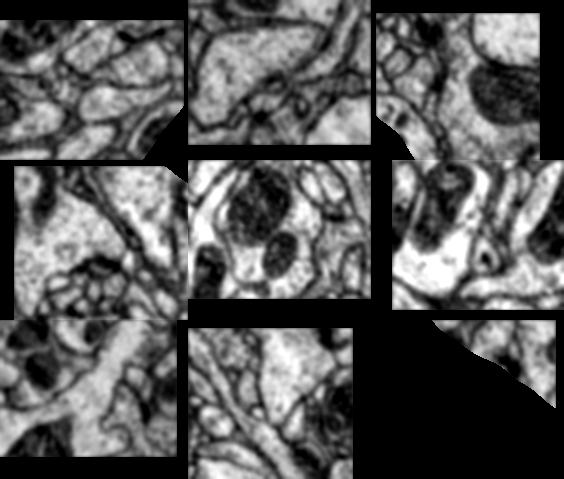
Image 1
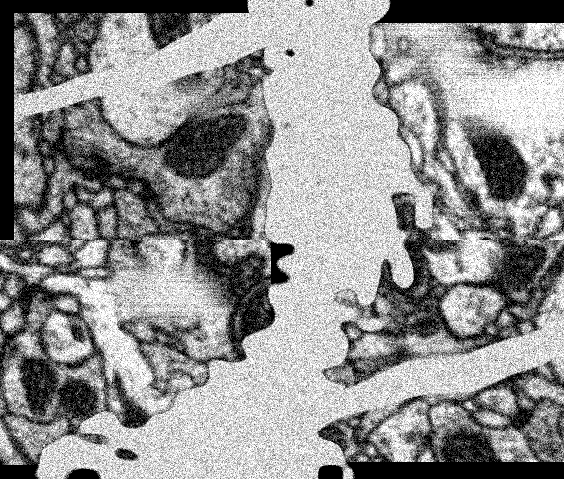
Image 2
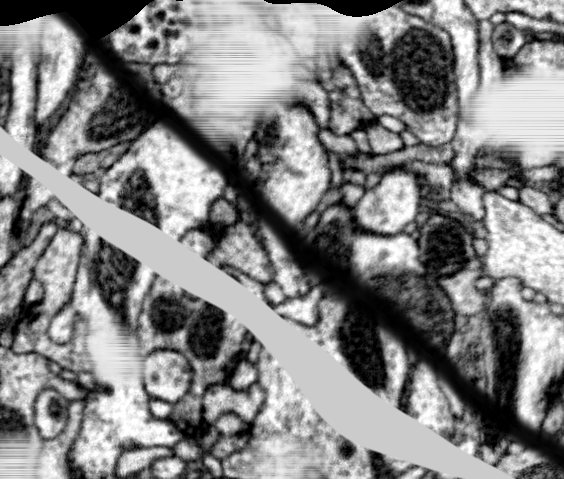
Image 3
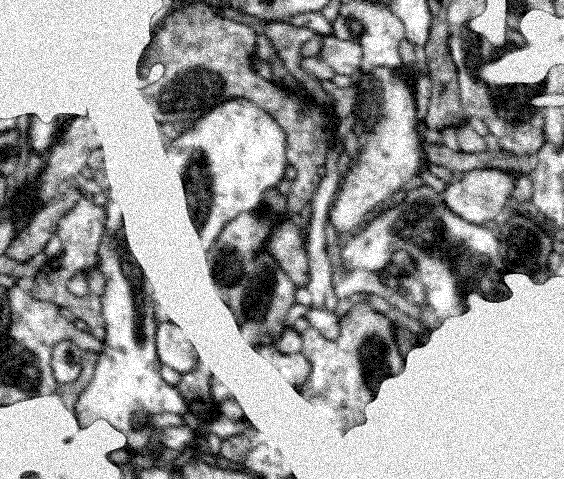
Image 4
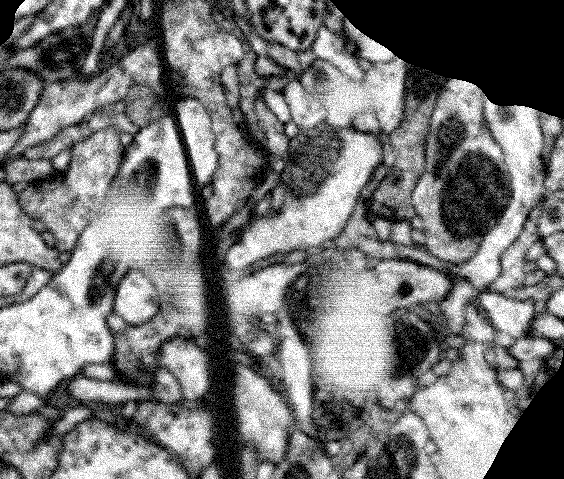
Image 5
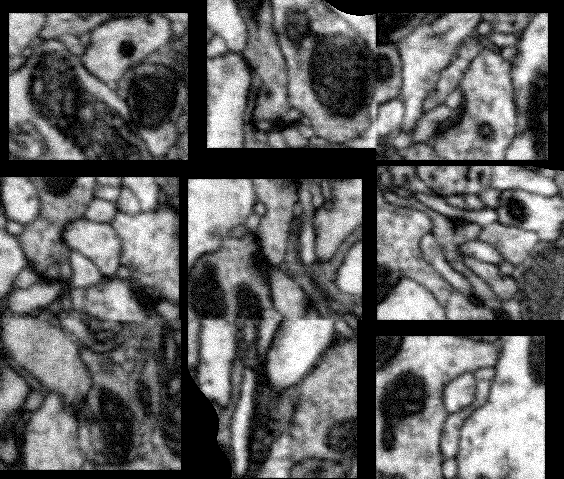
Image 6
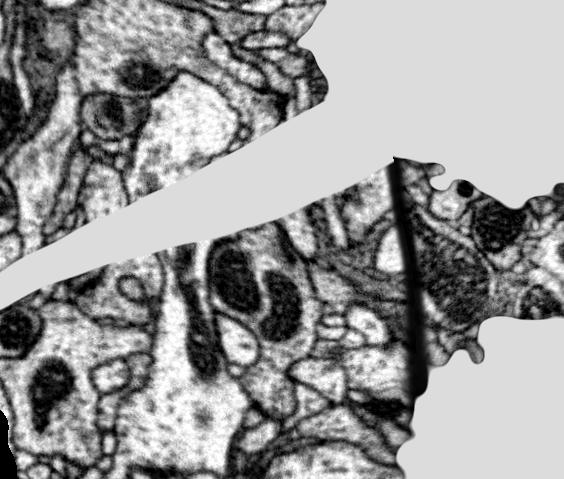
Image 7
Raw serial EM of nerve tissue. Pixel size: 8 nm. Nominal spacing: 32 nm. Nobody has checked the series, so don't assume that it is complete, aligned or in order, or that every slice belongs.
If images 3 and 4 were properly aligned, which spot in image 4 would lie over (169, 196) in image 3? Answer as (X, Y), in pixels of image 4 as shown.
(228, 178)

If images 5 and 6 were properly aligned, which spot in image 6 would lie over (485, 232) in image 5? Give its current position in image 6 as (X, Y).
(368, 101)

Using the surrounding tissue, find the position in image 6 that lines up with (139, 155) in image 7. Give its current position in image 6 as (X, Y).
(529, 48)

